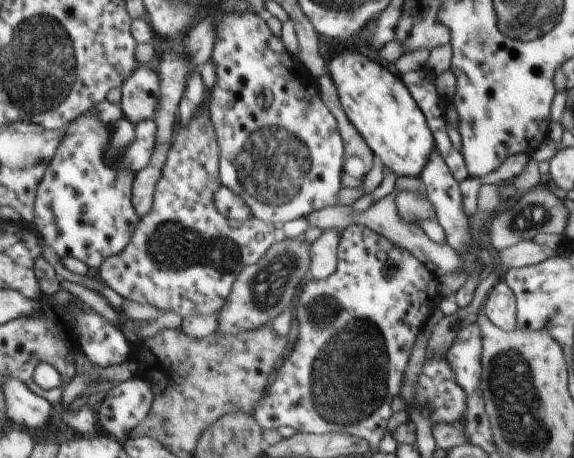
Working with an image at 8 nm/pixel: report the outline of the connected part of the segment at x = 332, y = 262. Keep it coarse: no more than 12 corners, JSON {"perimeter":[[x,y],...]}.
{"perimeter":[[338,229],[309,244],[310,274],[325,279],[337,267]]}

